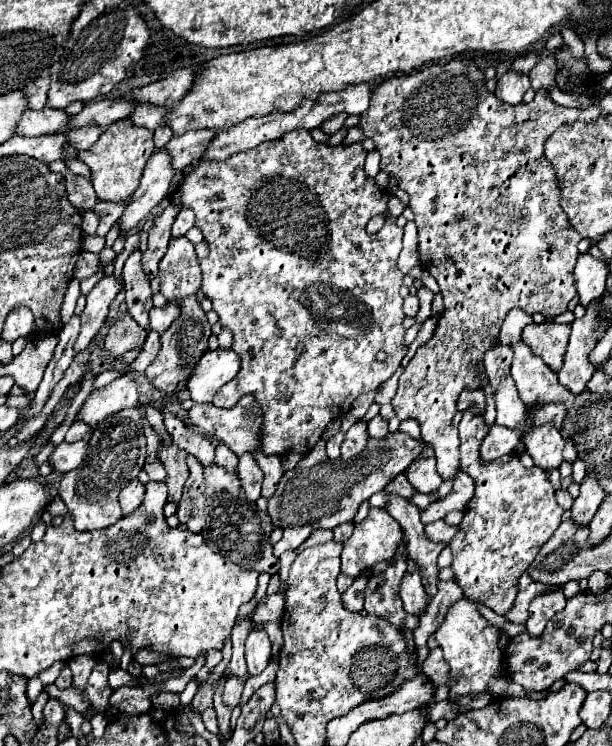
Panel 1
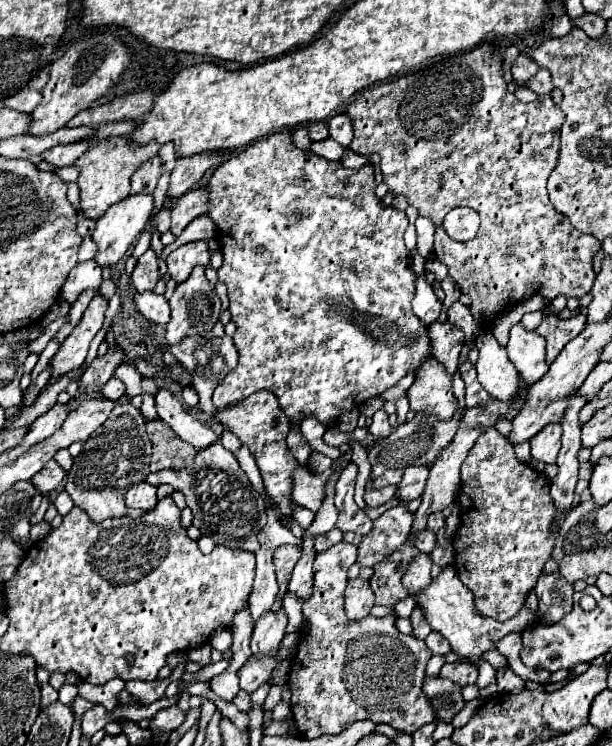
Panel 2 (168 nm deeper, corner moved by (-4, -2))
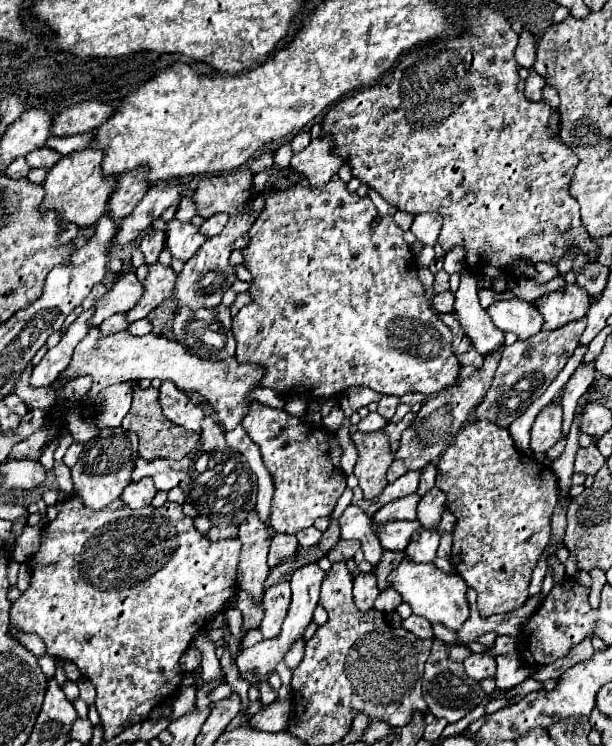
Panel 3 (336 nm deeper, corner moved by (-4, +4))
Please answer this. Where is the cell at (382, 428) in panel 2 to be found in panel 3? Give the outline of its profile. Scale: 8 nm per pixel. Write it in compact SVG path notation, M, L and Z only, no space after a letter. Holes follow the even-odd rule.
M383 396L381 400L379 400L379 408L377 408L377 412L383 416L383 418L387 418L387 420L391 420L391 416L395 414L395 410L397 410L397 404L399 404L399 398L393 398L393 396Z

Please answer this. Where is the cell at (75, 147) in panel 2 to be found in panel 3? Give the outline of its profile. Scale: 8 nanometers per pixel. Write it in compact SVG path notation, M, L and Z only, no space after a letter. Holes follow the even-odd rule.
M39 148L35 152L31 152L31 156L25 156L29 168L51 168L61 156L51 152L49 148Z

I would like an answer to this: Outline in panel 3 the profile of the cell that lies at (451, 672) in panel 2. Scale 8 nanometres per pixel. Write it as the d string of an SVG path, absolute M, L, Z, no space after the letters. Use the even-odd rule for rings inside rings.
M471 654L465 662L465 672L473 678L473 680L483 680L483 678L493 678L497 664L495 658L489 654Z

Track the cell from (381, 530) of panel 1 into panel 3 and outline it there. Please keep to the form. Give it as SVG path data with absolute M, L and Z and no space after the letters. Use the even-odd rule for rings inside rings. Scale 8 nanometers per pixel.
M409 494L407 498L399 498L391 504L385 504L383 510L379 510L373 520L379 524L391 522L391 520L415 520L419 500L421 500L419 494Z

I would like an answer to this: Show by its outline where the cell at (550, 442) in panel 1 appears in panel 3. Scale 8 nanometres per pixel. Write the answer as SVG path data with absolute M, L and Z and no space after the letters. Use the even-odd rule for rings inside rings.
M547 404L535 418L531 428L531 450L547 452L562 435L563 410L557 404Z

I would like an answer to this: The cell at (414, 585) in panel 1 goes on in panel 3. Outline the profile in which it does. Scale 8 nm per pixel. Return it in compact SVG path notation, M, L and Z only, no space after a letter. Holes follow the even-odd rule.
M421 526L413 534L413 538L411 538L405 554L411 560L415 560L415 562L433 562L437 546L439 546L439 534L435 530L429 530L429 528Z

